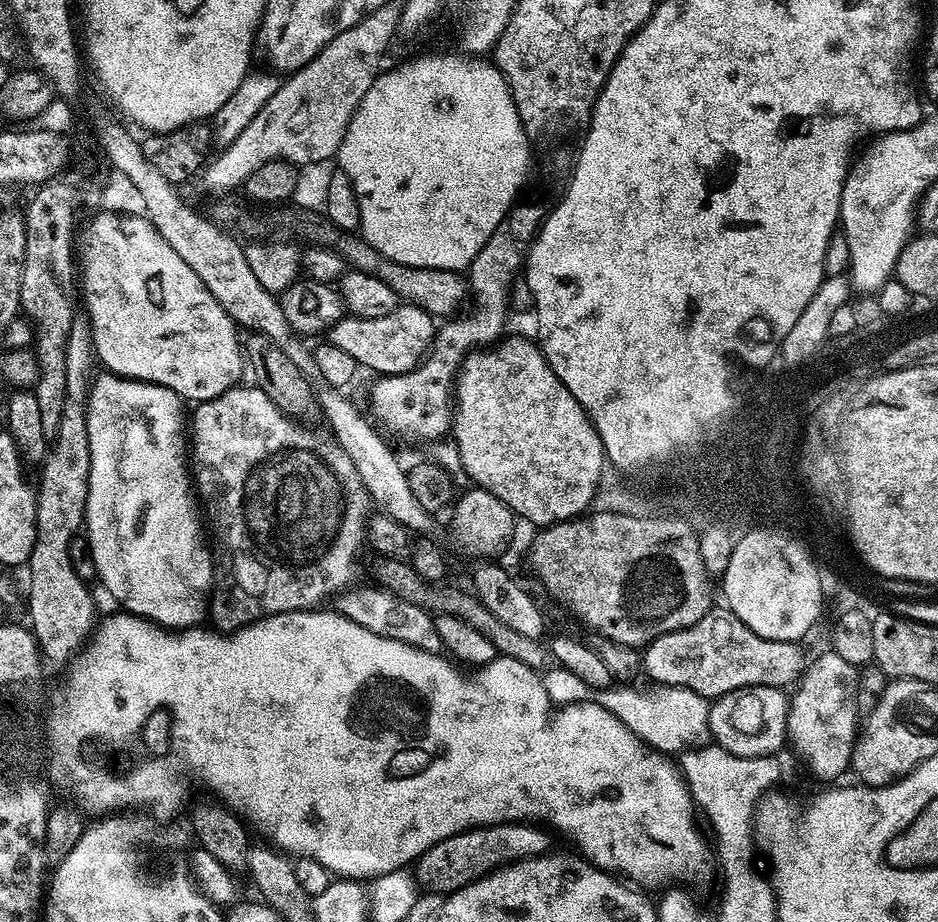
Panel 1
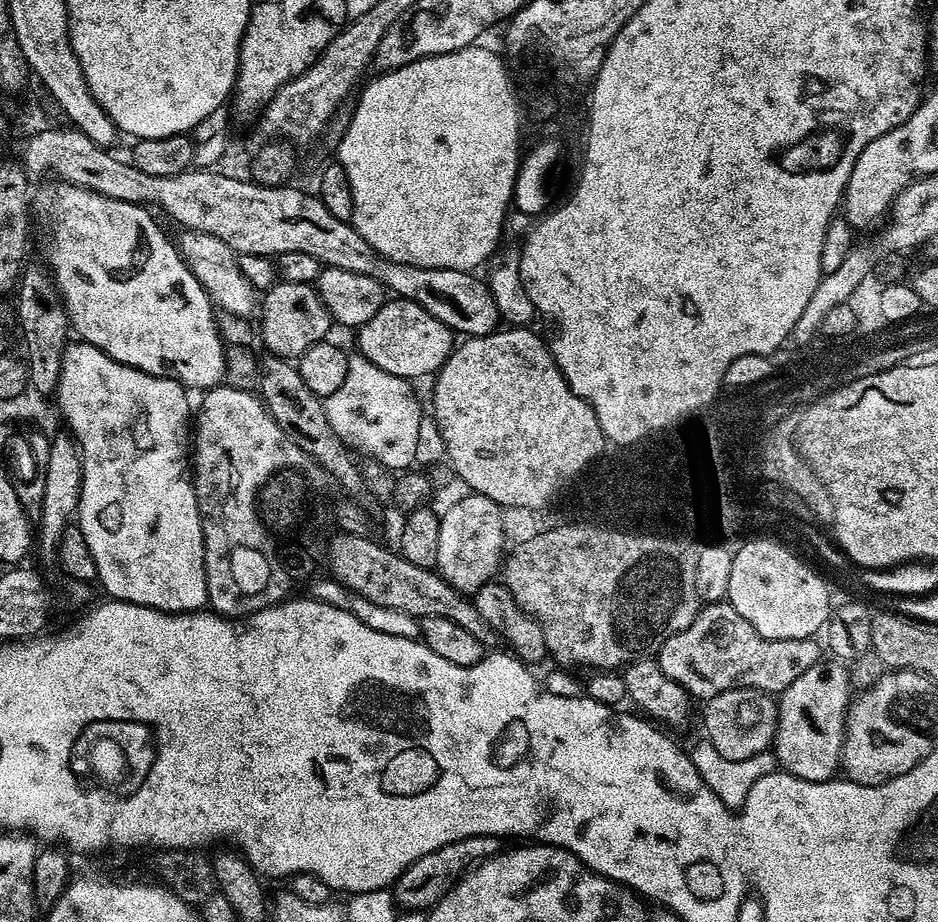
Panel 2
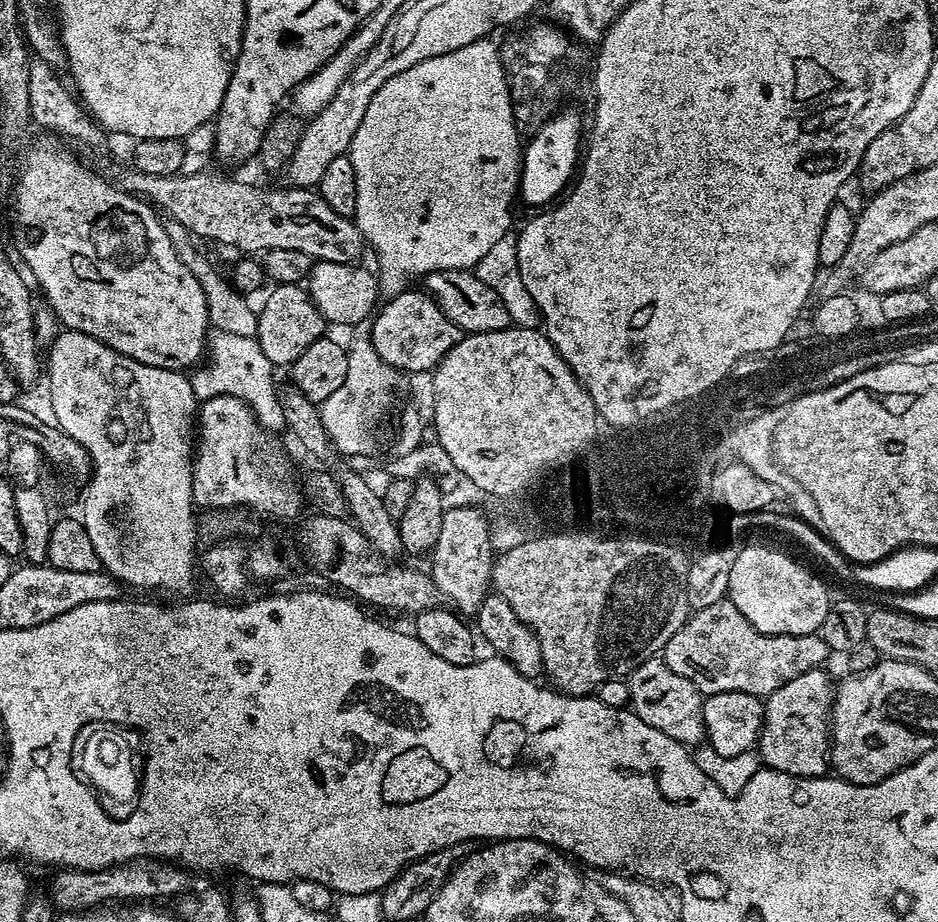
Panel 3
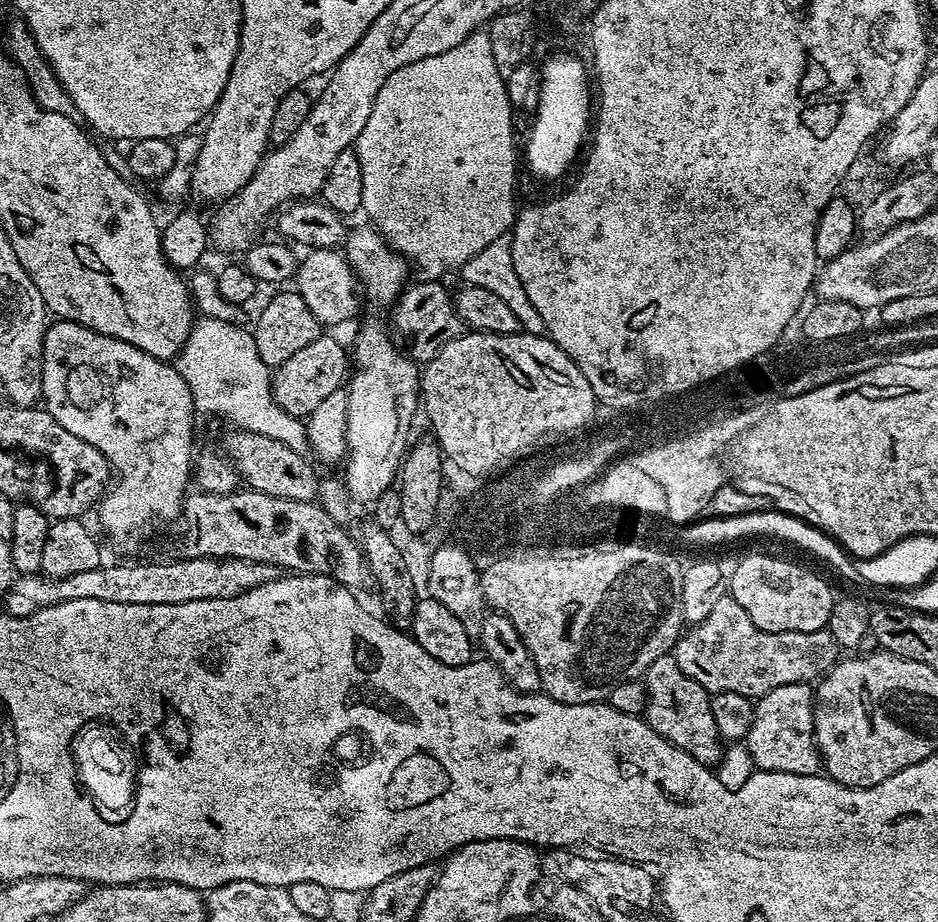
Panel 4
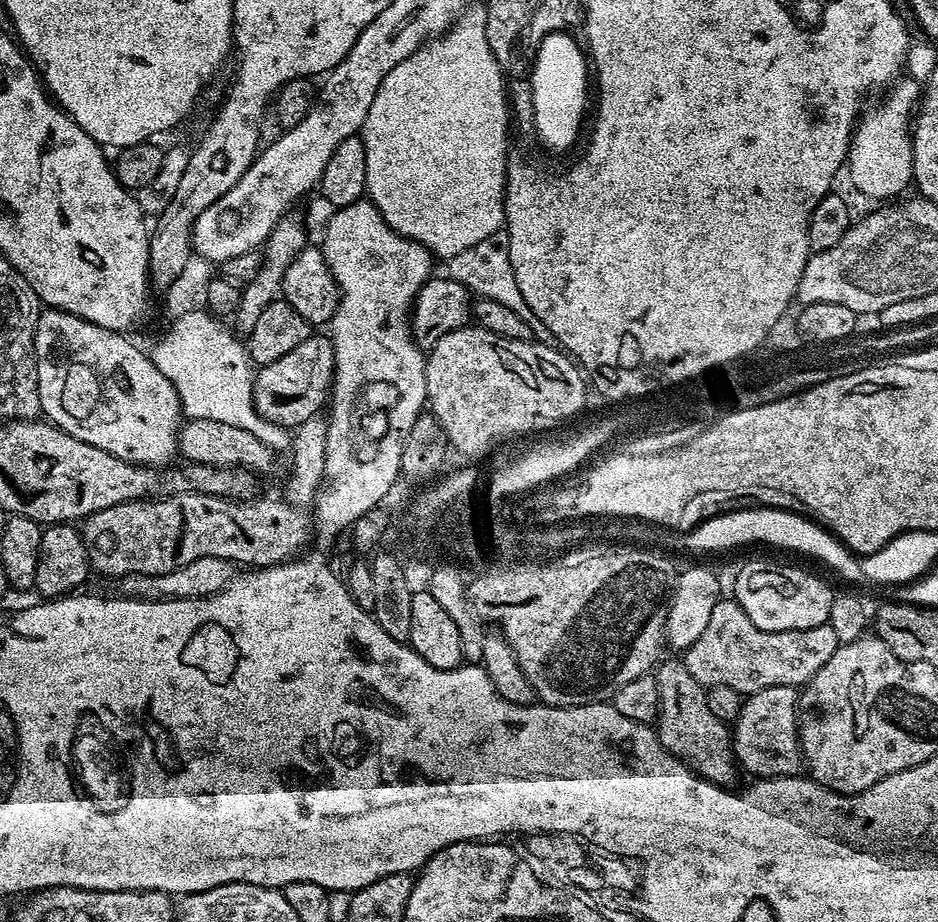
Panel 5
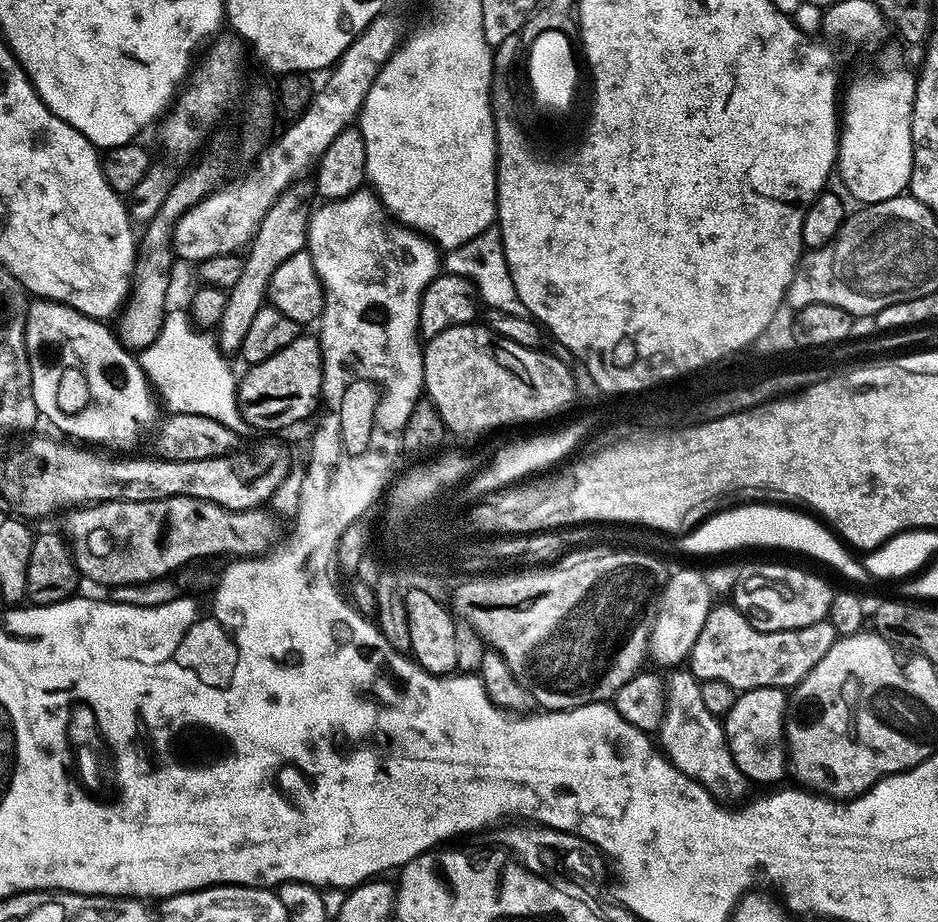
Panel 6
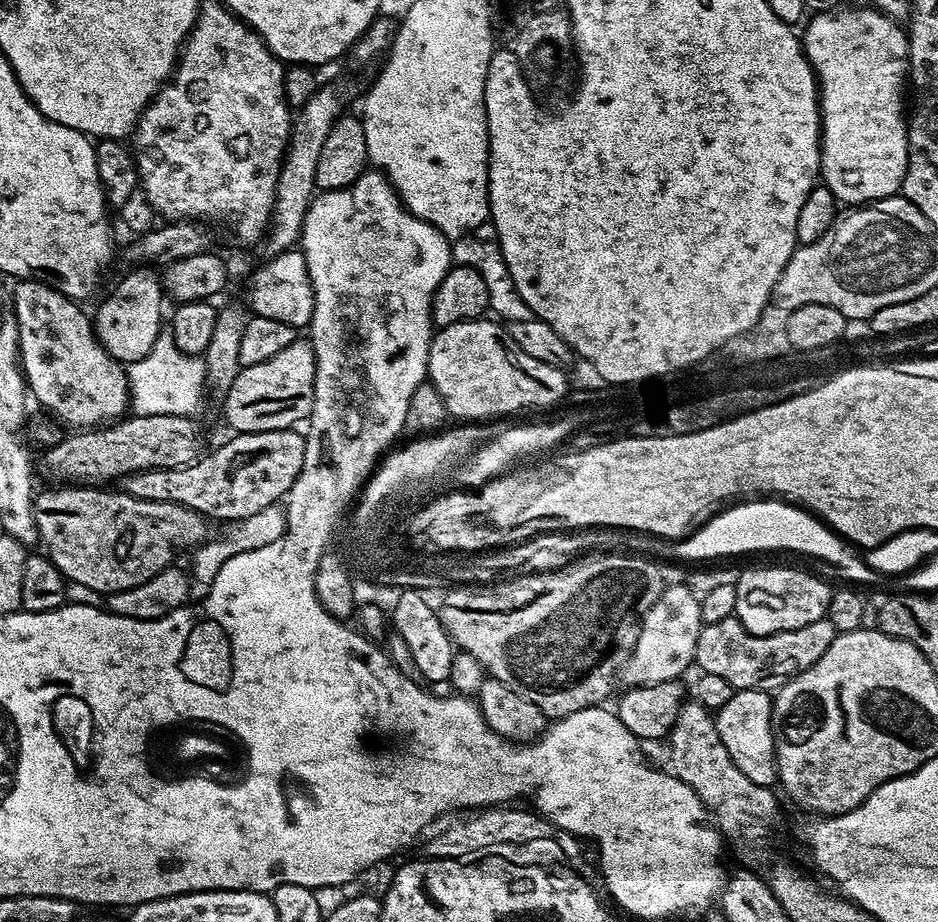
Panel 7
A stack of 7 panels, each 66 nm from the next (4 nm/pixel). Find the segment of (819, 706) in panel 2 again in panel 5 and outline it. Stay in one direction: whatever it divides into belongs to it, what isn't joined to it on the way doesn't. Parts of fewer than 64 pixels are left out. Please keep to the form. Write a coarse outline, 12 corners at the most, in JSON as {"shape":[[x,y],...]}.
{"shape":[[798,692],[745,699],[732,755],[752,778],[801,771]]}

